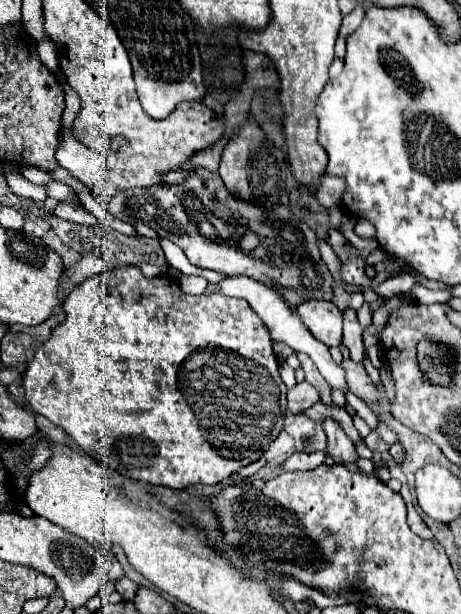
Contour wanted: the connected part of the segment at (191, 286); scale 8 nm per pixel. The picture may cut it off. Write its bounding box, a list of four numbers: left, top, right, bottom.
[180,276,208,294]

